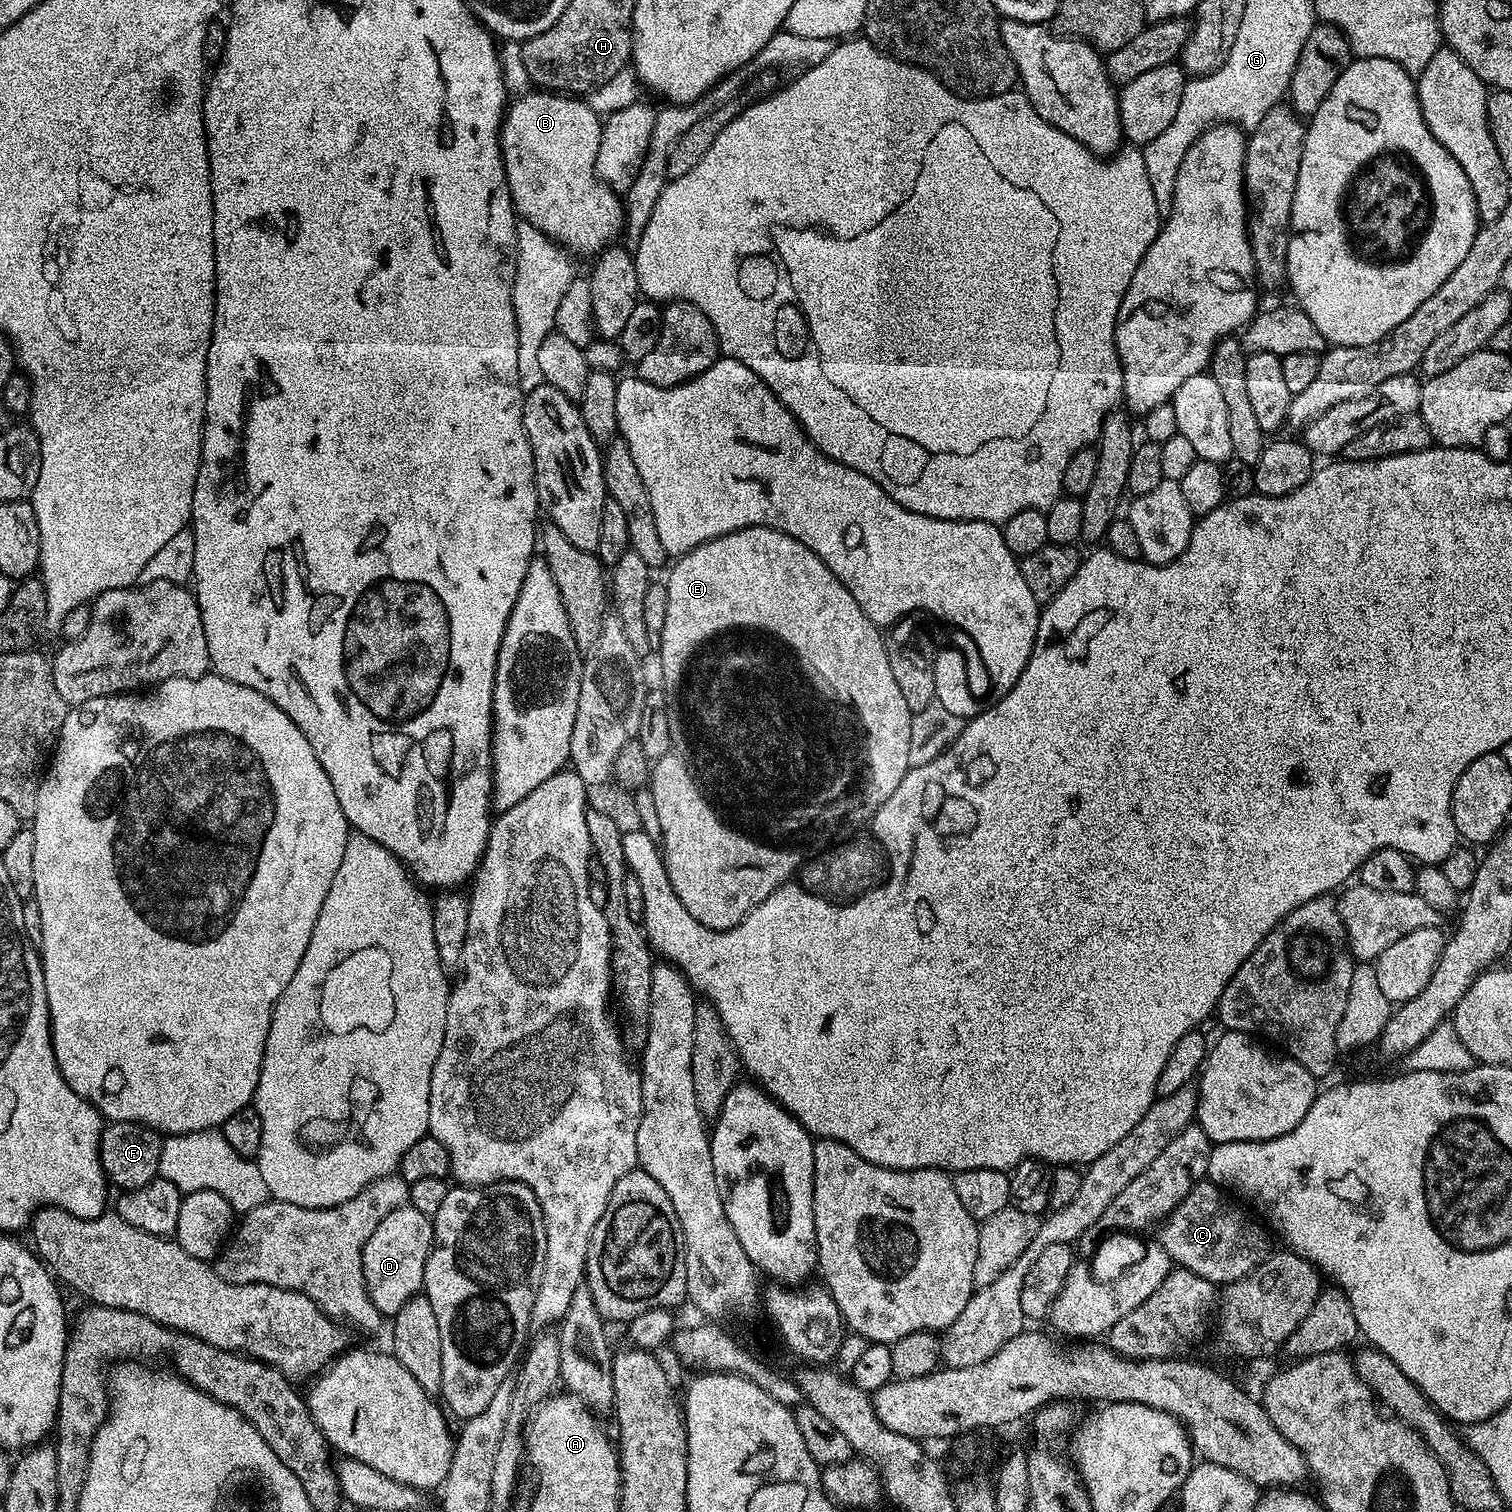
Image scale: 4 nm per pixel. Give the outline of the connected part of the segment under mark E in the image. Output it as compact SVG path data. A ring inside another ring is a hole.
M773 528L734 530L698 545L685 556L679 557L671 568L672 573L666 577L666 626L662 626L658 651L660 676L664 679L662 691L668 707L670 738L675 755L684 759L701 789L721 809L724 807L733 816L731 819L753 837L768 842L797 840L812 848L822 847L827 840L850 839L863 824L865 827L871 821L878 806L886 802L894 790L898 790L898 782L906 778L909 770L908 727L914 714L906 706L906 701L898 691L898 681L890 670L890 658L886 658L884 645L886 636L881 625L872 624L870 618L866 618L866 610L854 602L854 594L850 594L846 586L842 586L838 578L832 576L826 562L822 562L814 550L802 546L802 542L792 540L790 534L782 534ZM807 660L820 660L820 668L828 668L828 681L825 684L821 676L814 674L814 669L806 666Z

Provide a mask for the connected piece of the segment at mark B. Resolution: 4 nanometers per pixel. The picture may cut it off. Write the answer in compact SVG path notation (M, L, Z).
M532 90L529 91L527 96L515 97L507 105L504 123L500 125L500 153L502 154L502 162L506 170L506 182L510 186L512 204L516 208L517 217L523 223L532 224L538 230L542 230L542 234L546 234L551 240L556 241L557 244L563 246L569 253L575 254L577 257L579 257L578 255L589 256L589 258L595 257L615 241L612 239L616 235L619 237L625 231L625 201L617 193L613 192L596 174L598 146L600 145L603 129L600 113L595 112L588 105L587 99L577 98L572 94L557 94L551 90Z

